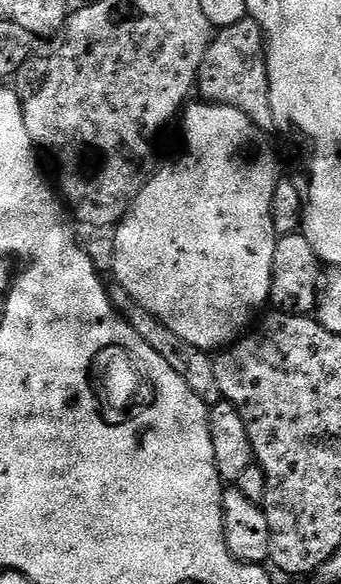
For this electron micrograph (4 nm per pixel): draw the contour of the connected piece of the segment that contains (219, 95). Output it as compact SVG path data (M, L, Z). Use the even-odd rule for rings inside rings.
M252 17L220 28L209 43L203 65L197 74L196 90L210 103L222 103L239 109L258 129L274 126L269 108L269 70L265 64L265 36Z

